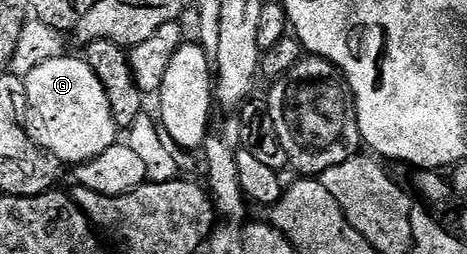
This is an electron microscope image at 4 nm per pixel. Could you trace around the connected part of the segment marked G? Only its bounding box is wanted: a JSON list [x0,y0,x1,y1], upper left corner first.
[24,54,119,165]

